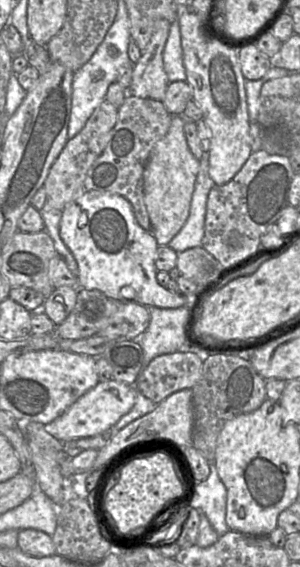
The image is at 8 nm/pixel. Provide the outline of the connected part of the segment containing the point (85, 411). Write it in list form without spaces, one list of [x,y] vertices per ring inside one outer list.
[[[115,380],[99,381],[99,383],[77,399],[64,413],[47,425],[47,432],[67,442],[73,439],[93,437],[115,425],[118,420],[134,406],[136,386]]]

